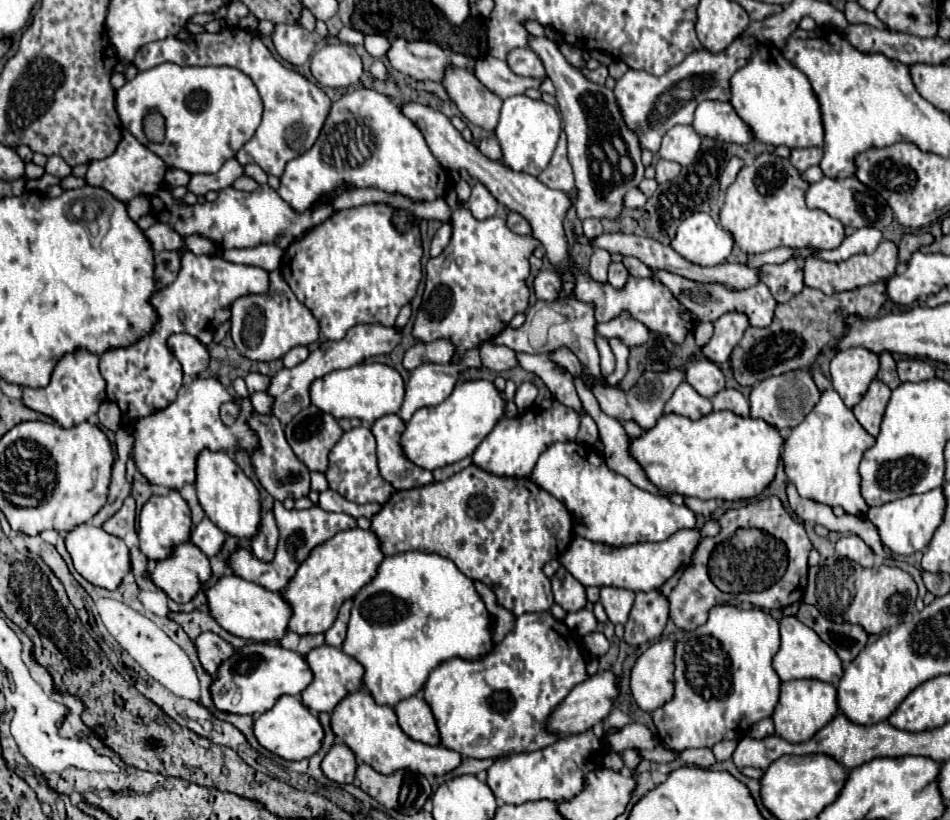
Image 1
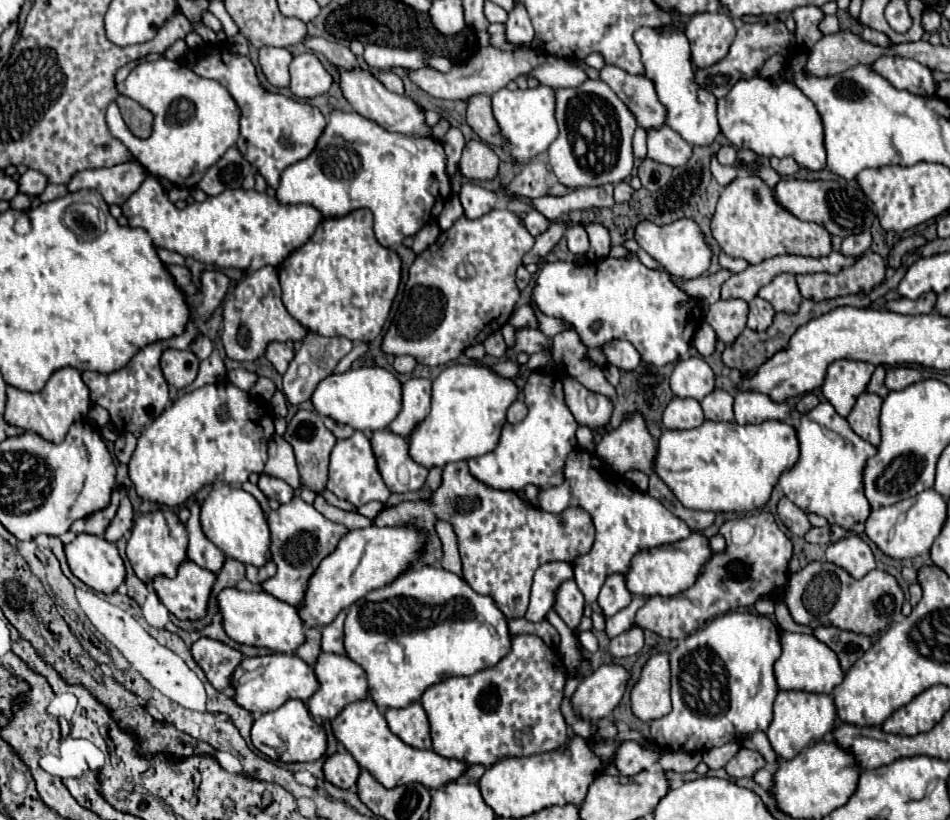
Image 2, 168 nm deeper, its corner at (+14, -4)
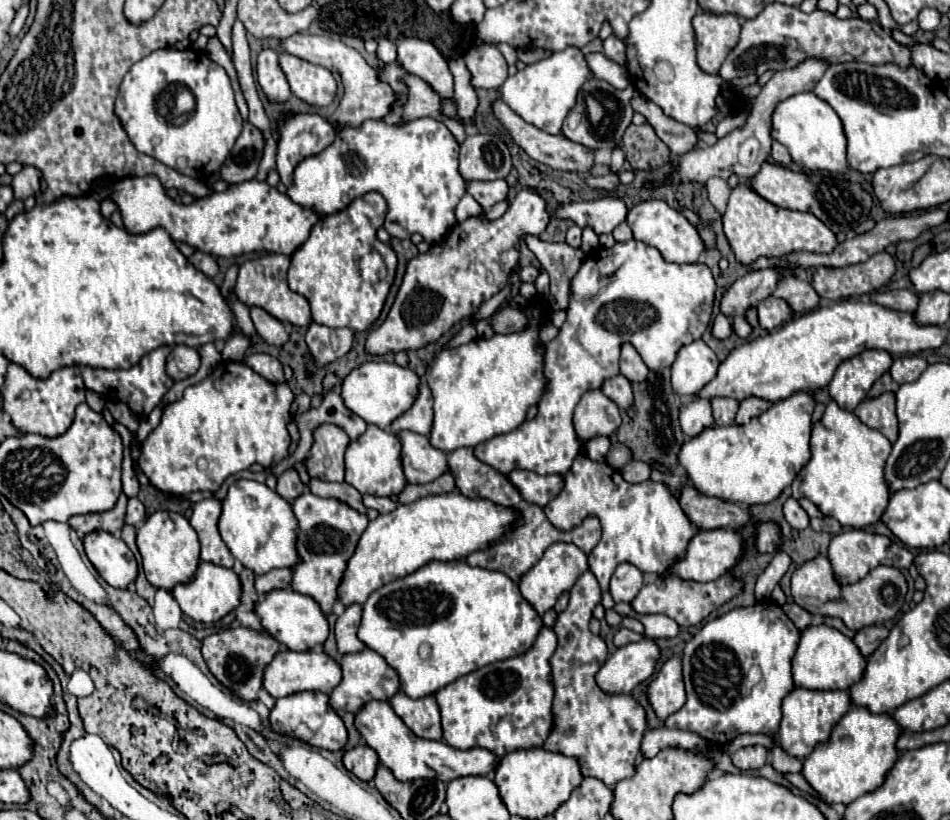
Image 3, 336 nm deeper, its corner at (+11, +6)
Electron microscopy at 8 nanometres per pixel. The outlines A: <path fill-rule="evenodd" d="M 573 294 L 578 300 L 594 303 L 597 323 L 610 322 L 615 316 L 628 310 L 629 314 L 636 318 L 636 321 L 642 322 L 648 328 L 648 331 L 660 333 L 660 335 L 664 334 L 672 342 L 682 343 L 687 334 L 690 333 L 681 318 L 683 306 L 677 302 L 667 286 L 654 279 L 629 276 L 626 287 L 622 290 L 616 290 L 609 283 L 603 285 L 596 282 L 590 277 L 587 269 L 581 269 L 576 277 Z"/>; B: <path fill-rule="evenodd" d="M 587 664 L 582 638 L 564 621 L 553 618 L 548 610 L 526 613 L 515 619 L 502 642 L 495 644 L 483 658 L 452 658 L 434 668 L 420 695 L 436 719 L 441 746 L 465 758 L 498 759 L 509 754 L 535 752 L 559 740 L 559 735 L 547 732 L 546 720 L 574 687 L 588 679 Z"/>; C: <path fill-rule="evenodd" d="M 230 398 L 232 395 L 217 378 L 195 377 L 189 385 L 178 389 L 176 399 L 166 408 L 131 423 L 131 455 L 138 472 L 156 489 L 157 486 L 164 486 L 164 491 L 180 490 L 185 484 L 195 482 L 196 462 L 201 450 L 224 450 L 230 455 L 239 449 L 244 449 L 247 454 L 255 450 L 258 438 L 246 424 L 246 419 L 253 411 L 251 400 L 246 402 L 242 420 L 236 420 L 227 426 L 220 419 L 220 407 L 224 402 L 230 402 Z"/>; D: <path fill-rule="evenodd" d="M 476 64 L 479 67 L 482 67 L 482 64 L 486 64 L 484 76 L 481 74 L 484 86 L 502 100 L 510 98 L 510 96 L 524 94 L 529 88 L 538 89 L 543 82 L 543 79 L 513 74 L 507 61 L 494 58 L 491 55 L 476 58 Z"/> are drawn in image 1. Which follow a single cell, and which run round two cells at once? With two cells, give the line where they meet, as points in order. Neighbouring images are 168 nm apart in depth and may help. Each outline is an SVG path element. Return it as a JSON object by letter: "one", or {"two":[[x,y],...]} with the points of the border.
{"A":"one","B":"one","C":"one","D":"one"}

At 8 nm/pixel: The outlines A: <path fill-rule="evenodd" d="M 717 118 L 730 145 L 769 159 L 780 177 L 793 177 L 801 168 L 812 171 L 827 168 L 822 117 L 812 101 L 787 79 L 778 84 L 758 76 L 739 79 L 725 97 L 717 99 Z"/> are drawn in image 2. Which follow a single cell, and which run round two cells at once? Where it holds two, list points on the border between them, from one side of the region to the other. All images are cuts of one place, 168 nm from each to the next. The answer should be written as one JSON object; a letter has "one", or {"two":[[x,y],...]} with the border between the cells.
{"A":{"two":[[768,158],[770,156],[790,156],[800,168]]}}

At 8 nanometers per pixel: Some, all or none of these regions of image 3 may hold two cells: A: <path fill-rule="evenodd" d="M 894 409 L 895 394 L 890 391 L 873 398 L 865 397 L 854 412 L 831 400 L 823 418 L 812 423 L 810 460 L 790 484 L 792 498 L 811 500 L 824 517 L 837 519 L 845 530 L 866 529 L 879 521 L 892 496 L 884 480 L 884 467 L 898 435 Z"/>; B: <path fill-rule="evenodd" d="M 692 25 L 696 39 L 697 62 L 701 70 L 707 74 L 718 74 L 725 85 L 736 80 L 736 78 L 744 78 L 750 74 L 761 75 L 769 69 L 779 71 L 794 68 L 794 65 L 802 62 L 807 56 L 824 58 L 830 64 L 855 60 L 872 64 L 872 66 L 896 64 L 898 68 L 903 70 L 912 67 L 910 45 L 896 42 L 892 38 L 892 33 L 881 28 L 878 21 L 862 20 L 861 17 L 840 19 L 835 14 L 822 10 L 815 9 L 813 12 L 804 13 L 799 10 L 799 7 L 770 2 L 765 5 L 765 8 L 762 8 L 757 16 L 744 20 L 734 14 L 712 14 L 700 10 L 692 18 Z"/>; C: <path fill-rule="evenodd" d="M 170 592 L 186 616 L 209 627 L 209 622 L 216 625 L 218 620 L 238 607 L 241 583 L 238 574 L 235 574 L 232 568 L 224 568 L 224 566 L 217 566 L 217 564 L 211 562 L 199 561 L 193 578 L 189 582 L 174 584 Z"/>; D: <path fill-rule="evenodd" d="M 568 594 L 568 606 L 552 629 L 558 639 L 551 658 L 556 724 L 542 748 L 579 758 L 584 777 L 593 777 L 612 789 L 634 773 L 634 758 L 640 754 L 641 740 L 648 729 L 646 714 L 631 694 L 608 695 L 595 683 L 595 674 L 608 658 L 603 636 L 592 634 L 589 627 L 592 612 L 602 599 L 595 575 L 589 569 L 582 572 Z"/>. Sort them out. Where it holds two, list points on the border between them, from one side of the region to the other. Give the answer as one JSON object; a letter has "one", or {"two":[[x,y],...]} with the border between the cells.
{"A":{"two":[[853,413],[864,423],[880,431],[892,442]]},"B":{"two":[[741,20],[741,28],[736,44],[718,67],[717,73]]},"C":"one","D":"one"}

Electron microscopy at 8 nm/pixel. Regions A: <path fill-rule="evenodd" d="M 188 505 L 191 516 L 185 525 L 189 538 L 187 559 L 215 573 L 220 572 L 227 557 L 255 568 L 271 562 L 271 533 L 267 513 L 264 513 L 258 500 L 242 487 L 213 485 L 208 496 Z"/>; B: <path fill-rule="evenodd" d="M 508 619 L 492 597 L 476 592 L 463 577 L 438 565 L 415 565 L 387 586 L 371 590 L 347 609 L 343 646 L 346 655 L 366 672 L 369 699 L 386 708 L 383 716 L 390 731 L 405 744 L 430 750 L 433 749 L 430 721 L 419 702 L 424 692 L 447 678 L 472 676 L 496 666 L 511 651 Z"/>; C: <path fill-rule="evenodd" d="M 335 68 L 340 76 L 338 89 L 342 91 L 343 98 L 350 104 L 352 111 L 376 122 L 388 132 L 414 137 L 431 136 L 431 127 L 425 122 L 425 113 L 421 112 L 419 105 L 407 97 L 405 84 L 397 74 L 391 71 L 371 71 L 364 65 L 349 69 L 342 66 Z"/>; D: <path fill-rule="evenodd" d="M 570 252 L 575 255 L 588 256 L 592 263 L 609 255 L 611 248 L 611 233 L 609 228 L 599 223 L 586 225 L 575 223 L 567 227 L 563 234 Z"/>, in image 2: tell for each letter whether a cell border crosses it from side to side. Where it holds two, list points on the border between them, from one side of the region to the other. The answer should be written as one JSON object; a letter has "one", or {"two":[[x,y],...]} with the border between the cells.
{"A":{"two":[[200,499],[199,520],[201,530],[226,557]]},"B":{"two":[[418,702],[414,701],[406,707],[388,707],[386,709]]},"C":{"two":[[373,71],[375,77],[385,87],[391,91],[406,95]]},"D":{"two":[[583,225],[590,246],[589,254]]}}

